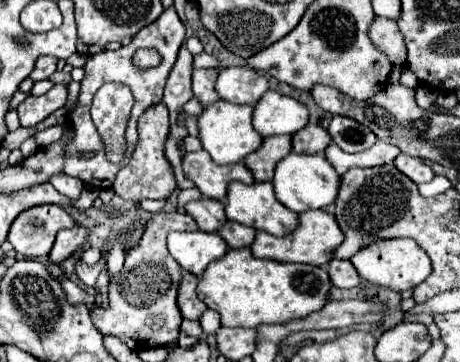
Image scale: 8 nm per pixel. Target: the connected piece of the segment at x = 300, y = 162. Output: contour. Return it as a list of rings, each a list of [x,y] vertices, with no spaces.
[[[290,152],[276,166],[274,190],[276,190],[276,198],[286,208],[300,214],[300,212],[308,212],[308,210],[326,208],[328,204],[332,204],[336,200],[336,196],[338,196],[338,190],[340,190],[340,176],[336,174],[334,166],[320,152],[314,154],[314,156]]]

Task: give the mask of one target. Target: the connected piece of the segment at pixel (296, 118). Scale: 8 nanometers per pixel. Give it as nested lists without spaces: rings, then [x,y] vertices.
[[[270,90],[254,104],[254,128],[262,136],[296,134],[308,124],[308,108],[290,96]]]

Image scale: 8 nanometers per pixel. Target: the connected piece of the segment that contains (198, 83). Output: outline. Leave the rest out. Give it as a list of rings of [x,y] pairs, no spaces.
[[[200,68],[200,70],[194,70],[192,74],[192,90],[194,90],[194,96],[200,100],[202,108],[220,100],[214,88],[216,76],[218,72],[214,68]]]

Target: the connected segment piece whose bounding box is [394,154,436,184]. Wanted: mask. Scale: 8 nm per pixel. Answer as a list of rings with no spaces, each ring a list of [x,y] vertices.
[[[400,154],[396,160],[394,160],[396,168],[402,170],[402,174],[406,174],[410,180],[414,180],[416,184],[422,184],[422,182],[430,182],[436,174],[434,170],[420,158],[410,158],[406,154]]]

